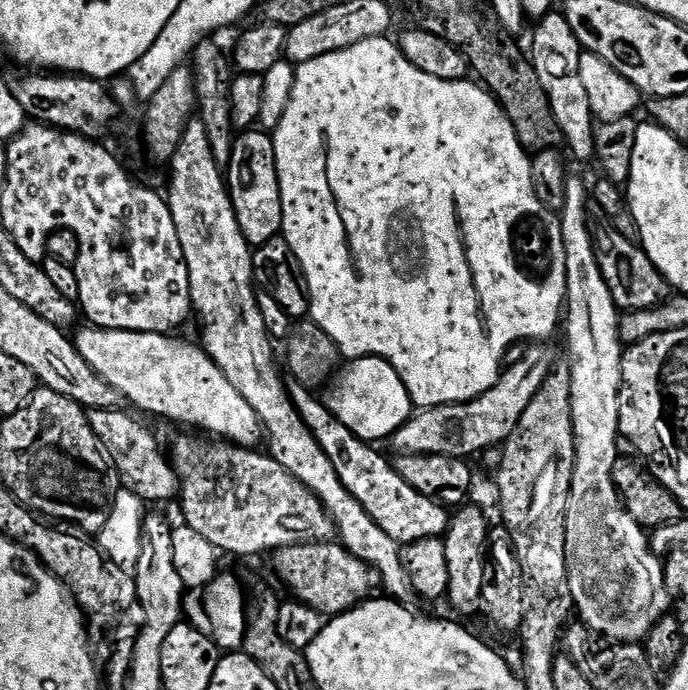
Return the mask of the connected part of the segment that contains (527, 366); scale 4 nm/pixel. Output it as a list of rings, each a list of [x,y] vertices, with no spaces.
[[[548,342],[533,343],[529,347],[532,349],[517,364],[509,363],[501,371],[499,382],[478,398],[417,411],[390,438],[393,453],[407,453],[409,456],[430,454],[449,456],[452,460],[468,460],[495,444],[496,447],[503,445],[510,434],[514,434],[522,414],[526,414],[526,406],[534,402],[534,394],[538,394],[557,363],[556,352],[550,345]]]

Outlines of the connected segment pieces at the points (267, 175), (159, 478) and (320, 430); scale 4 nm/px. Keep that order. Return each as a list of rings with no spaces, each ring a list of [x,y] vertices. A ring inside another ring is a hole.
[[[241,131],[235,137],[226,169],[226,183],[238,226],[249,245],[259,246],[277,239],[282,232],[282,198],[278,186],[274,142],[267,131]]]
[[[94,408],[88,412],[88,421],[94,430],[94,434],[98,434],[100,441],[104,443],[104,449],[110,454],[112,467],[115,475],[120,477],[120,483],[125,489],[129,488],[132,492],[137,492],[144,500],[168,500],[177,495],[178,481],[176,472],[172,469],[169,457],[160,449],[160,444],[156,441],[156,436],[143,424],[140,420],[135,420],[131,416],[131,411],[117,410],[115,408]]]
[[[294,379],[287,381],[288,393],[308,429],[318,438],[326,458],[330,458],[330,466],[338,470],[338,478],[342,478],[342,486],[350,490],[354,498],[372,518],[402,546],[407,546],[419,540],[440,538],[448,531],[450,512],[445,505],[437,500],[426,498],[426,494],[418,494],[410,482],[406,482],[396,472],[393,461],[379,456],[373,445],[367,440],[360,440],[338,418],[334,418],[323,399],[316,397],[313,389],[307,388]]]

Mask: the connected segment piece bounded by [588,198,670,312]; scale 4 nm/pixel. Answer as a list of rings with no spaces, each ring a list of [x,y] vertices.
[[[593,198],[588,202],[588,226],[596,247],[598,266],[601,267],[606,286],[620,310],[637,312],[639,308],[656,308],[668,299],[670,285],[667,278],[657,270],[654,262],[650,262],[639,243],[618,242],[606,212]]]

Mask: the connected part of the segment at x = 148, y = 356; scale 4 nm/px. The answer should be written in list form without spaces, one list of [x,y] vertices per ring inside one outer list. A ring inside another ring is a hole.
[[[85,326],[77,336],[74,343],[78,354],[101,376],[118,394],[122,394],[125,401],[133,409],[141,408],[144,412],[153,412],[156,416],[165,416],[168,420],[177,420],[180,424],[193,424],[196,428],[205,428],[214,432],[215,437],[223,438],[242,448],[255,449],[266,433],[258,414],[254,414],[254,406],[226,382],[226,374],[218,370],[215,362],[209,358],[199,343],[191,344],[188,340],[175,340],[175,335],[154,332],[126,332],[122,329],[104,329]]]

